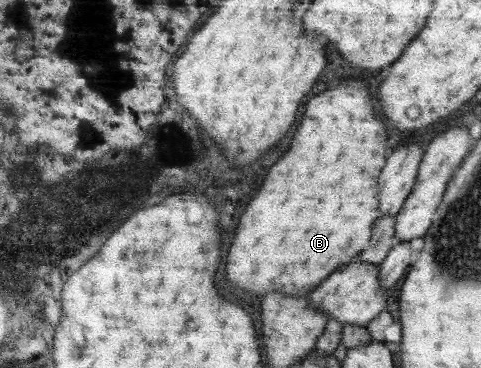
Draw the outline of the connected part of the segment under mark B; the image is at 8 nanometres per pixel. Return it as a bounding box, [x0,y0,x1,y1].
[225,78,386,298]

